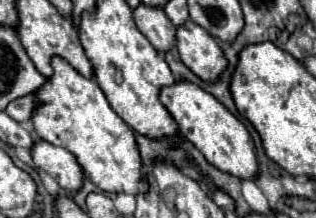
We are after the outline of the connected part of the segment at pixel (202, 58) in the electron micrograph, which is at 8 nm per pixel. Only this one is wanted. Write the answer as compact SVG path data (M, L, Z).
M192 20L176 28L176 50L180 60L204 82L214 82L226 68L226 58L216 40Z

